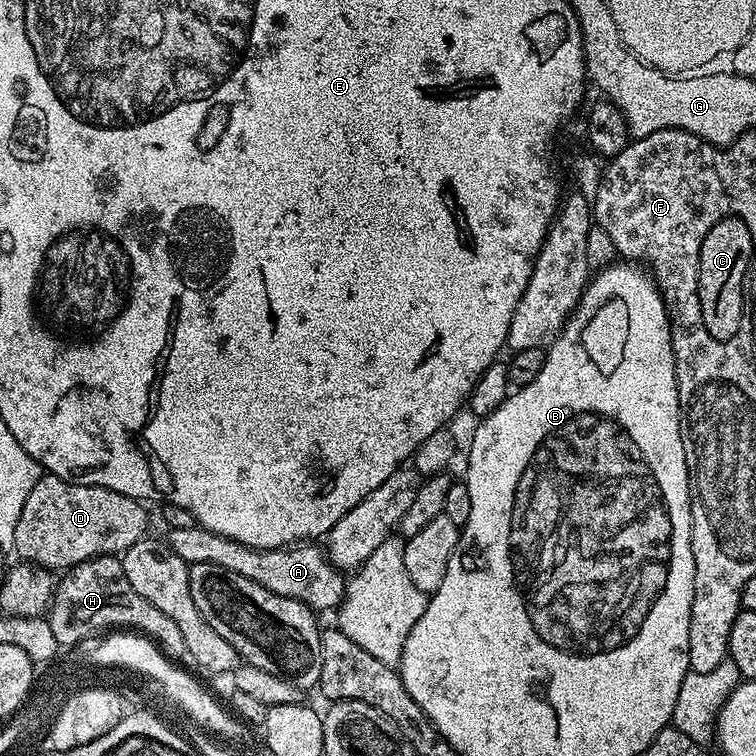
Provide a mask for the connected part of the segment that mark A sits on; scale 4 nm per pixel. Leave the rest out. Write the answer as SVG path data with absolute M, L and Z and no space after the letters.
M199 524L186 526L186 530L174 528L167 534L168 547L174 549L178 558L185 560L188 565L210 562L223 566L226 570L234 570L236 574L242 574L244 578L266 586L279 596L302 601L317 613L323 614L327 608L339 609L340 601L344 599L345 577L339 568L329 562L325 549L315 548L315 543L304 542L299 546L286 548L251 548L222 534L214 534L214 530L206 530Z

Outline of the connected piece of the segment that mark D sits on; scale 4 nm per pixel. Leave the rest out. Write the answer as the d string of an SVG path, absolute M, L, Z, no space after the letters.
M41 475L40 481L30 490L30 498L26 498L26 506L22 506L22 514L18 514L18 526L14 526L14 542L12 548L21 561L38 568L49 570L67 570L75 564L86 562L95 556L115 556L122 554L134 542L145 539L148 528L148 512L141 501L118 494L114 490L106 490L102 486L75 484L57 476Z

